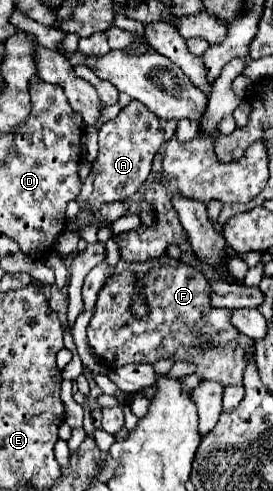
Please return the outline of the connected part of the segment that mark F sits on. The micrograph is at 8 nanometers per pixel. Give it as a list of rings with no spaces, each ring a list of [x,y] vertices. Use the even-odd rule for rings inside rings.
[[[179,261],[175,267],[159,265],[147,273],[121,271],[111,275],[101,289],[97,309],[87,327],[87,341],[107,369],[117,369],[127,363],[155,365],[159,359],[173,359],[195,365],[195,375],[203,381],[207,379],[221,385],[243,385],[243,371],[247,365],[247,355],[253,351],[253,339],[245,337],[237,327],[233,327],[231,315],[233,309],[213,309],[213,305],[209,305],[209,283],[191,265]],[[137,293],[143,293],[147,305],[147,313],[141,319],[135,319],[131,311]]]

